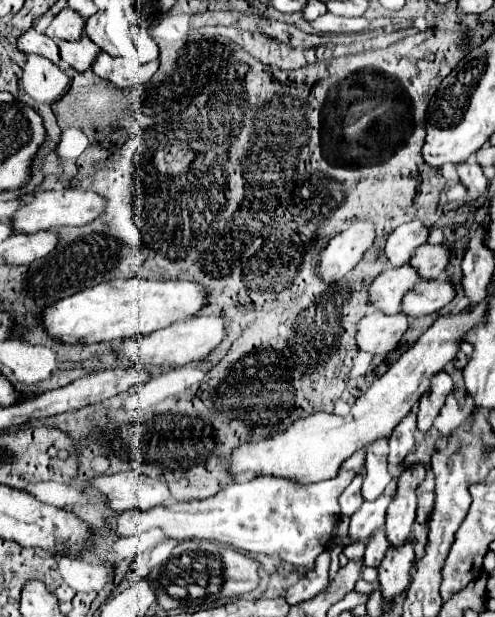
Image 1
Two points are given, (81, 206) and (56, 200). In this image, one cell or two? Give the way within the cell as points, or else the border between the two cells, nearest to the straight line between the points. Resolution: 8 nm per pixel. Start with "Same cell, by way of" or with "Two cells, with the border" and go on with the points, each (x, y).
Same cell, by way of (68, 200)

